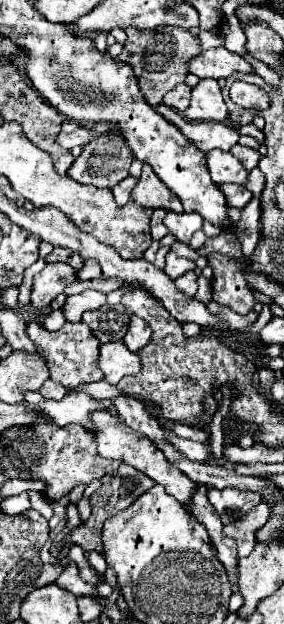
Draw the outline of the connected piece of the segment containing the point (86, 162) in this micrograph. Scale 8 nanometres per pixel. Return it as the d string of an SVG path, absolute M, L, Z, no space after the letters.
M100 135L82 147L82 153L74 159L68 175L84 185L114 187L128 177L134 153L126 145L122 135Z

